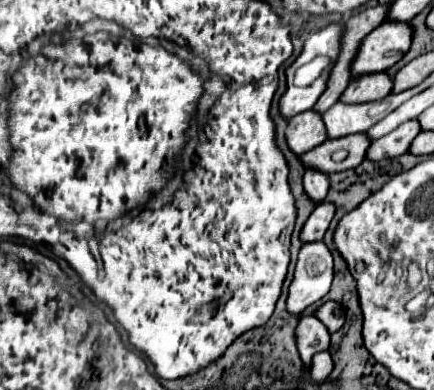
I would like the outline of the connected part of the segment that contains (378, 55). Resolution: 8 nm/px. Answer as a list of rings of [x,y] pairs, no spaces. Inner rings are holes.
[[[383,21],[375,31],[371,31],[351,65],[353,77],[361,73],[387,71],[395,65],[411,47],[413,27],[405,21]]]

